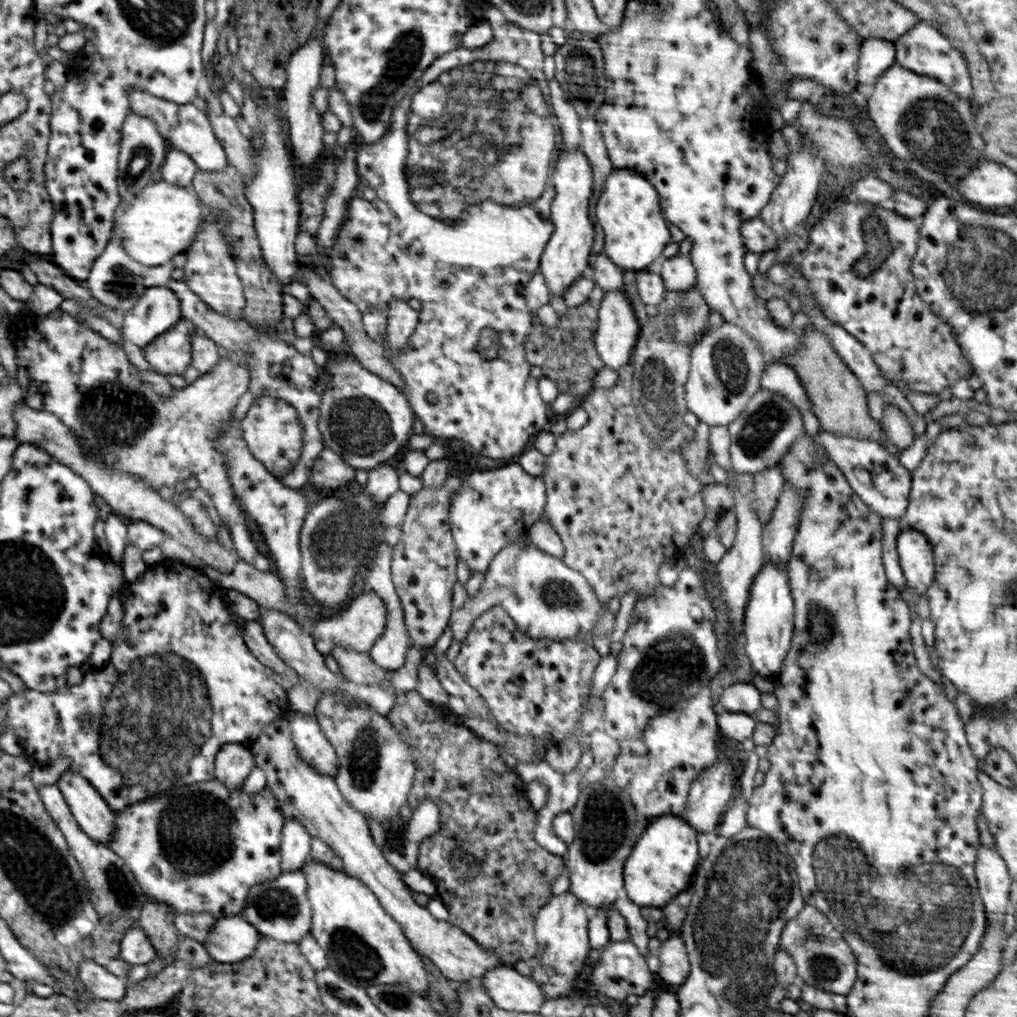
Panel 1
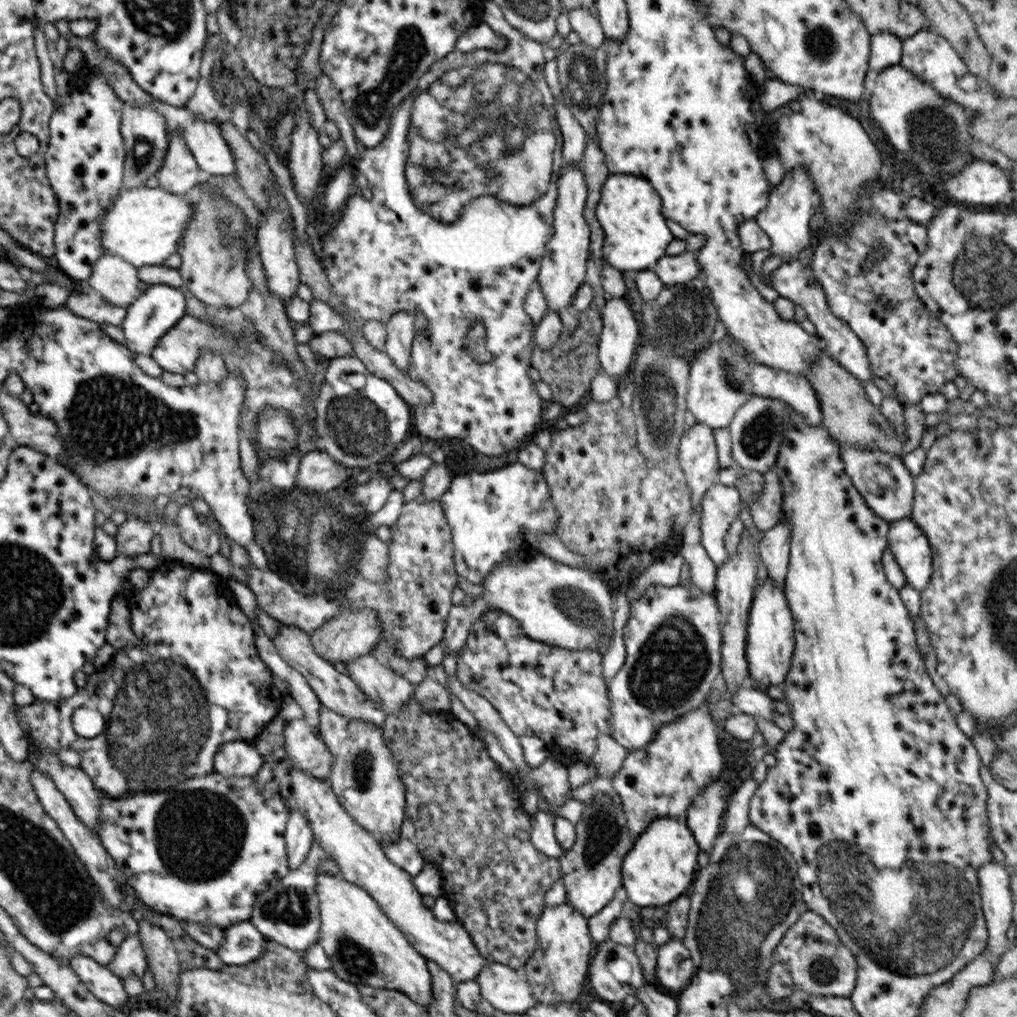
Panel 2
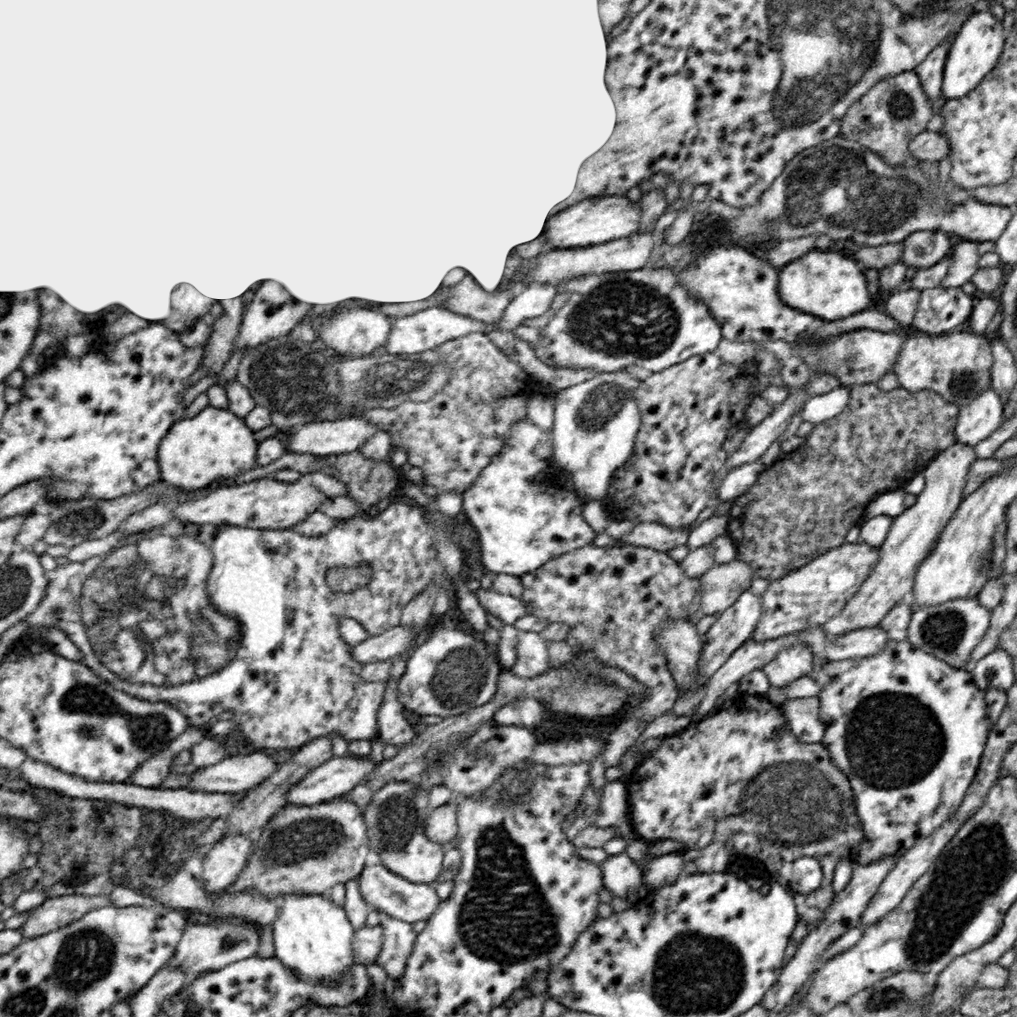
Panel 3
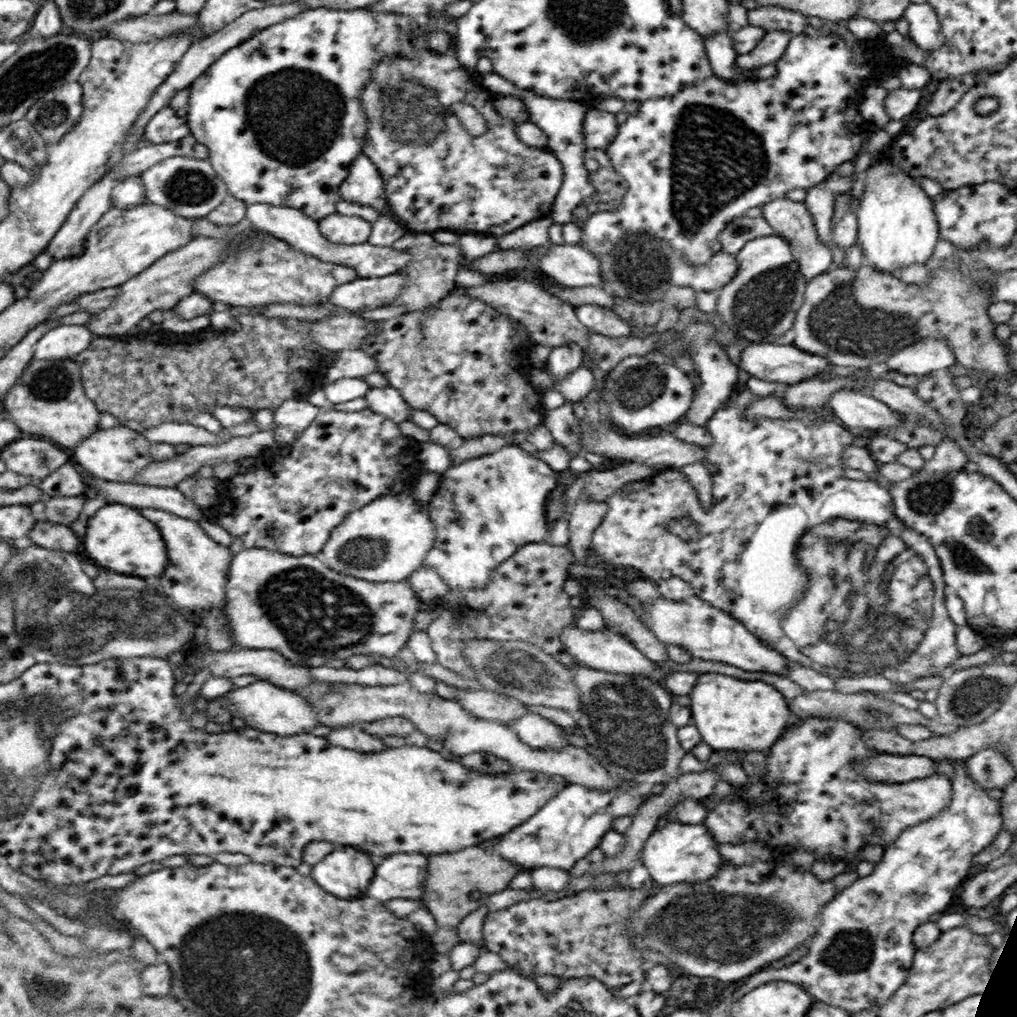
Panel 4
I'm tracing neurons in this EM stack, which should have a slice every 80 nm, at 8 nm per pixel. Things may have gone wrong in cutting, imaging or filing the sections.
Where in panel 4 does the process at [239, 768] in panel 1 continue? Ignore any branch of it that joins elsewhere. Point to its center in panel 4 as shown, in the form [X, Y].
[362, 185]

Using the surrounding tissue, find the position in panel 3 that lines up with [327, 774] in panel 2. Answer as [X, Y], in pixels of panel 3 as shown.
[806, 631]

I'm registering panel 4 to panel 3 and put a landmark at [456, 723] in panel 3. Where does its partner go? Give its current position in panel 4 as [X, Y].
[662, 351]

